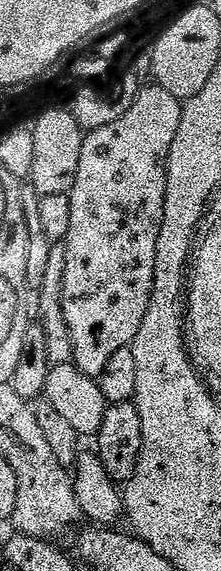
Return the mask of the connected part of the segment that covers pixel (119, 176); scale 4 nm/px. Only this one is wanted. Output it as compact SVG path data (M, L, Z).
M149 85L119 121L85 135L79 173L75 173L75 185L68 194L71 227L63 244L65 268L59 281L63 317L71 333L72 364L85 375L101 375L113 354L135 341L143 317L147 317L155 281L155 253L165 212L165 166L169 163L171 145L181 134L182 106L182 100L171 97L162 87Z

